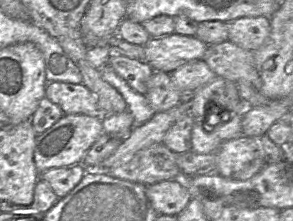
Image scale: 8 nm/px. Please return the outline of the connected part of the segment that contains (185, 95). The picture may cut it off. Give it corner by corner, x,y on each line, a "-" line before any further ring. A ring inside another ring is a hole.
204,59
189,62
170,75
179,90
181,101
189,105
197,90
216,77

